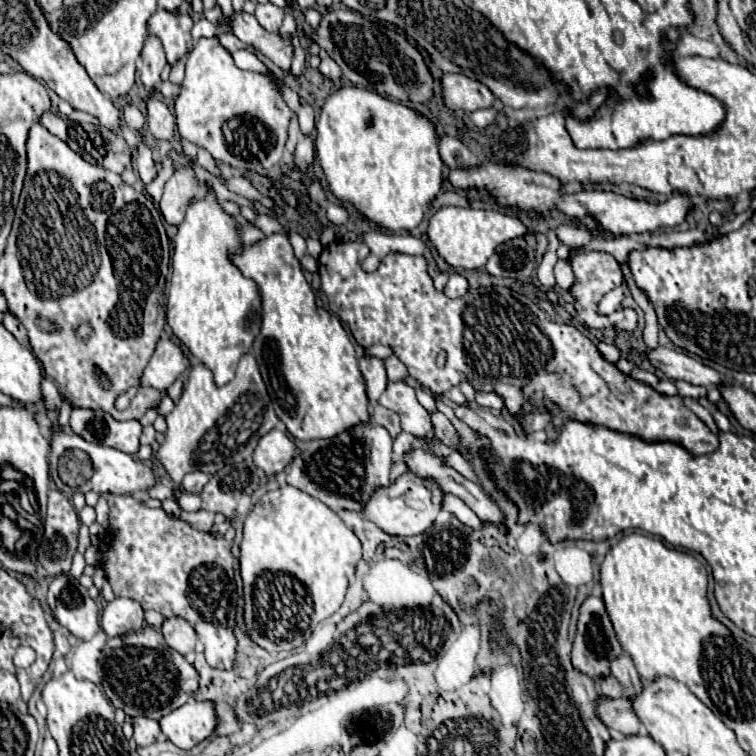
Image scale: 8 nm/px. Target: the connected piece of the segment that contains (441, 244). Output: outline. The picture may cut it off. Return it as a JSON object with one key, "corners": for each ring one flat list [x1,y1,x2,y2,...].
{"corners":[[444,206,432,218,428,226,428,238,436,246,438,254,454,268,478,270,484,268,494,248,506,240,528,236,528,228,518,216,510,216,498,210,476,210,476,208,456,208]]}

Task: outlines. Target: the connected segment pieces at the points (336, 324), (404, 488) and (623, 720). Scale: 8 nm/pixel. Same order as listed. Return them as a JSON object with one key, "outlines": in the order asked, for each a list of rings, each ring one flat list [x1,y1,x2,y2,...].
{"outlines":[[[266,236,254,246,246,246,240,256,232,256,232,262,240,268,244,276,256,280,262,294,262,328,258,338,254,340,252,352,260,364,260,374,268,386,268,394,272,398,276,416,286,424,288,432,296,440,318,440,334,438,360,422,368,424,372,416,368,412,366,382,358,368,354,346,340,320,324,308,316,306,314,292,300,270,300,262,294,258,288,236]],[[406,472,400,478,396,478,396,482,390,484,388,488,378,488,372,500,366,504,364,514,368,516,368,520,378,524,386,534,414,536,422,534,432,526,438,512,442,510,442,496,444,492,434,480,426,480,412,472]],[[600,696,596,702,596,716,612,730,622,732,624,736,638,734,640,720,636,720,636,714,632,712,632,706,624,698,606,698]]]}

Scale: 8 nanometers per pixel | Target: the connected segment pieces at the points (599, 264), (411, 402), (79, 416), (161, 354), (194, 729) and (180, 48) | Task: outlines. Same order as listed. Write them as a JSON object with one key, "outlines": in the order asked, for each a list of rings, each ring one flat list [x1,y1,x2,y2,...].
{"outlines":[[[570,250,568,262,572,266,574,278,576,282,570,286,570,294,574,298,574,308,576,308,576,320,580,324,584,324,586,328,596,328,596,330,634,330,638,324,638,316,632,308,620,308,614,314,600,314,598,312,598,302,602,300,602,296,606,292,610,292,612,288,620,286,624,276,622,276,622,268,620,264,614,260,614,256,606,254,606,252,578,252,578,250]],[[390,382,384,396,380,396,380,404,400,414,404,432,420,438,430,446,430,440,434,438,430,414,420,406,414,390,406,382]],[[74,408,70,416,70,428,74,434,88,442,104,444,134,456,140,448,142,424,138,420,118,422,106,412,92,412,84,408]],[[162,336,158,340,154,356,150,358,150,362,144,370,142,384,160,388,164,392,188,366,190,366,190,362,188,362,186,354,182,352,182,348,178,344,174,344,168,336]],[[190,698,184,706,172,710,160,720,160,728,166,738,182,750,194,748,208,738,218,726,218,716,210,700,198,702]],[[162,8,156,10,156,14,150,18,150,32,160,36,160,42,166,52,166,60,170,66,174,66,180,58,184,58,192,48,192,18,188,14,174,14,164,12]]]}

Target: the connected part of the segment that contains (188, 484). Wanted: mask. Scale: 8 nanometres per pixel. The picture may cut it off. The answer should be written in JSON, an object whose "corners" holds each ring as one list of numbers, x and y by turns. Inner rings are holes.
{"corners":[[190,472,190,474,186,474,184,476,184,482,182,482,182,490,186,490,186,492,194,492,194,494,198,494,202,488,204,488,204,484,210,480,210,476,206,474,206,472]]}

